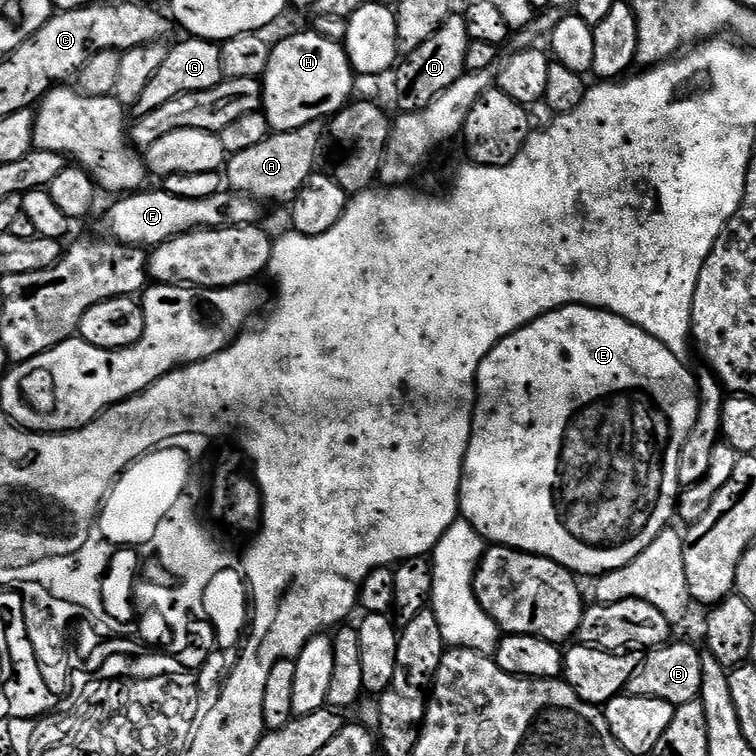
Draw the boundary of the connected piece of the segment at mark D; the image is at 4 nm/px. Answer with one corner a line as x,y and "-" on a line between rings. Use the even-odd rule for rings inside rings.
454,14
440,27
438,34
430,38
430,42
422,42
418,50
407,53
400,72
400,104
404,112
414,112
417,108
425,108
438,94
450,90
458,78
462,78
467,69
467,50
473,42
469,35
468,22
463,15

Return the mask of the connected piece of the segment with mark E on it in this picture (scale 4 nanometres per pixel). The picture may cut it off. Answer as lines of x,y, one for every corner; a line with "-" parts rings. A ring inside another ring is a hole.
571,304
553,312
547,312
539,316
534,322
514,330
514,334
502,338
502,342
498,342
498,346
494,346
494,350
490,350
490,354
486,354
486,358
482,358
482,362
478,366
478,374
476,375
476,414
472,418
472,441
468,447
468,457
464,459
464,477
460,483
460,516
471,523
473,528
484,537
489,545
502,548
516,548
520,552
529,552
535,556
545,556
554,562
558,562
562,567
568,568
580,578
585,578
584,576
599,578
606,572
613,572
622,566
626,566
626,562
634,562
634,558
638,558
638,554
642,554
642,550
646,550
646,546
650,546
650,542
654,542
654,538
658,538
661,530
673,523
672,516
674,520
674,513
678,508
678,501
682,491
682,485
678,478
682,450
686,446
688,435
694,430
696,420
700,417
698,380
694,372
692,376
691,370
687,368
688,366
685,361
679,360
666,345
658,342
658,338
646,334
626,318
601,308
591,308
585,304

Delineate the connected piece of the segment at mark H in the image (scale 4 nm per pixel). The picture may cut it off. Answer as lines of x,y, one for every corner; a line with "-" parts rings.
296,32
272,44
270,62
262,77
262,110
273,132
298,130
298,126
335,116
353,99
355,79
348,52
339,39
331,40
320,32

